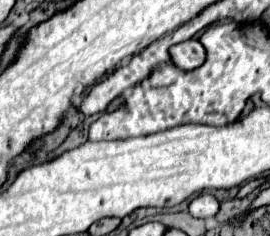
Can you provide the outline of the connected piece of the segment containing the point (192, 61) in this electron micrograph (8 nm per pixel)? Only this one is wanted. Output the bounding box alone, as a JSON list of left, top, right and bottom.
[169,38,205,70]

